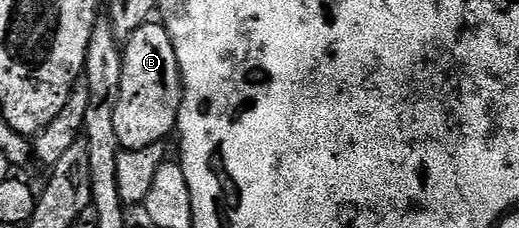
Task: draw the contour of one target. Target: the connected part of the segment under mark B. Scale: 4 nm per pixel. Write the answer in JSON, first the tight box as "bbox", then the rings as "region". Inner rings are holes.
{"bbox":[115,22,181,150],"region":[[[150,22],[139,26],[139,30],[135,30],[135,34],[130,36],[123,44],[123,82],[119,82],[119,98],[115,106],[115,134],[117,135],[117,143],[122,149],[130,148],[131,150],[143,150],[152,144],[159,144],[168,141],[168,136],[174,135],[177,126],[177,111],[181,105],[181,71],[177,65],[175,58],[175,46],[169,37],[169,31],[165,29],[164,23]]]}

